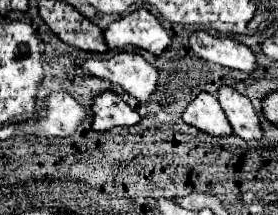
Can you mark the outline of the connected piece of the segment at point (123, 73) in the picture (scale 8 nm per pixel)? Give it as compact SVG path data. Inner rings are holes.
M120 52L110 60L86 60L84 66L98 78L110 80L118 86L122 86L132 98L140 100L140 102L150 102L150 96L156 92L156 84L158 84L158 70L148 64L140 54L128 54L128 52Z

